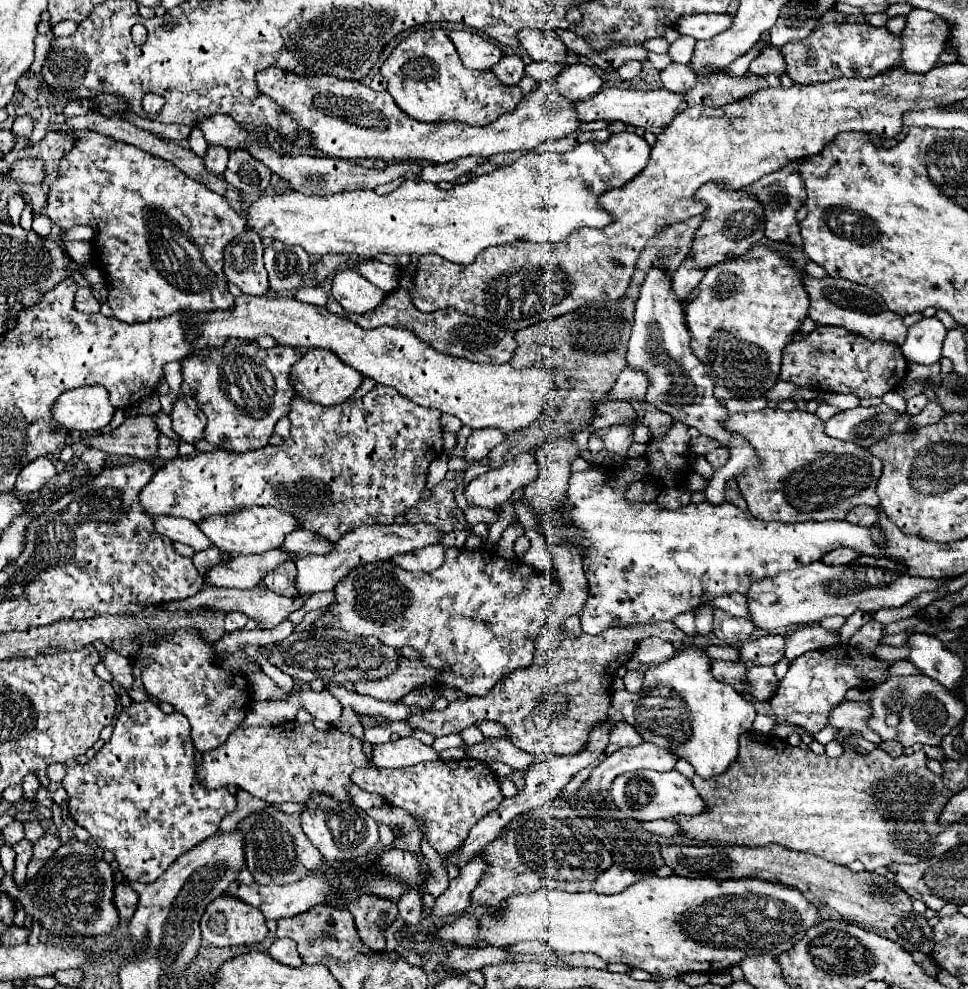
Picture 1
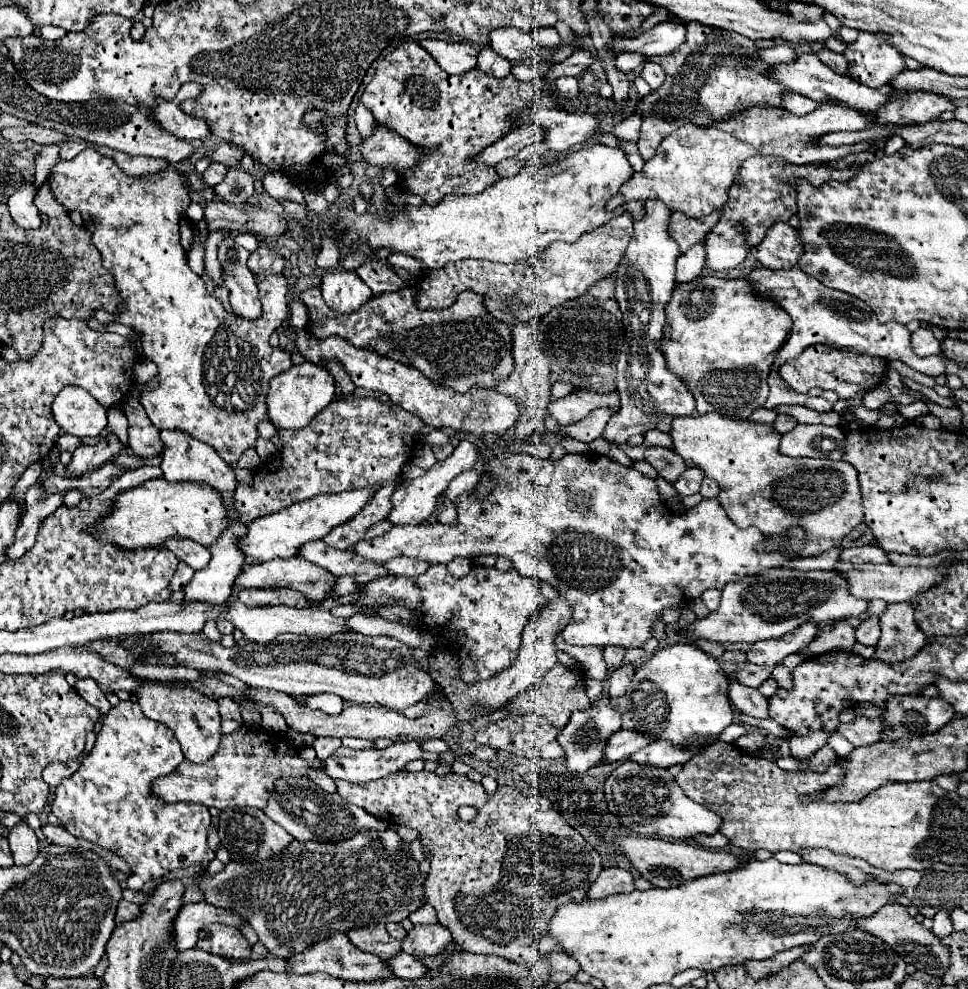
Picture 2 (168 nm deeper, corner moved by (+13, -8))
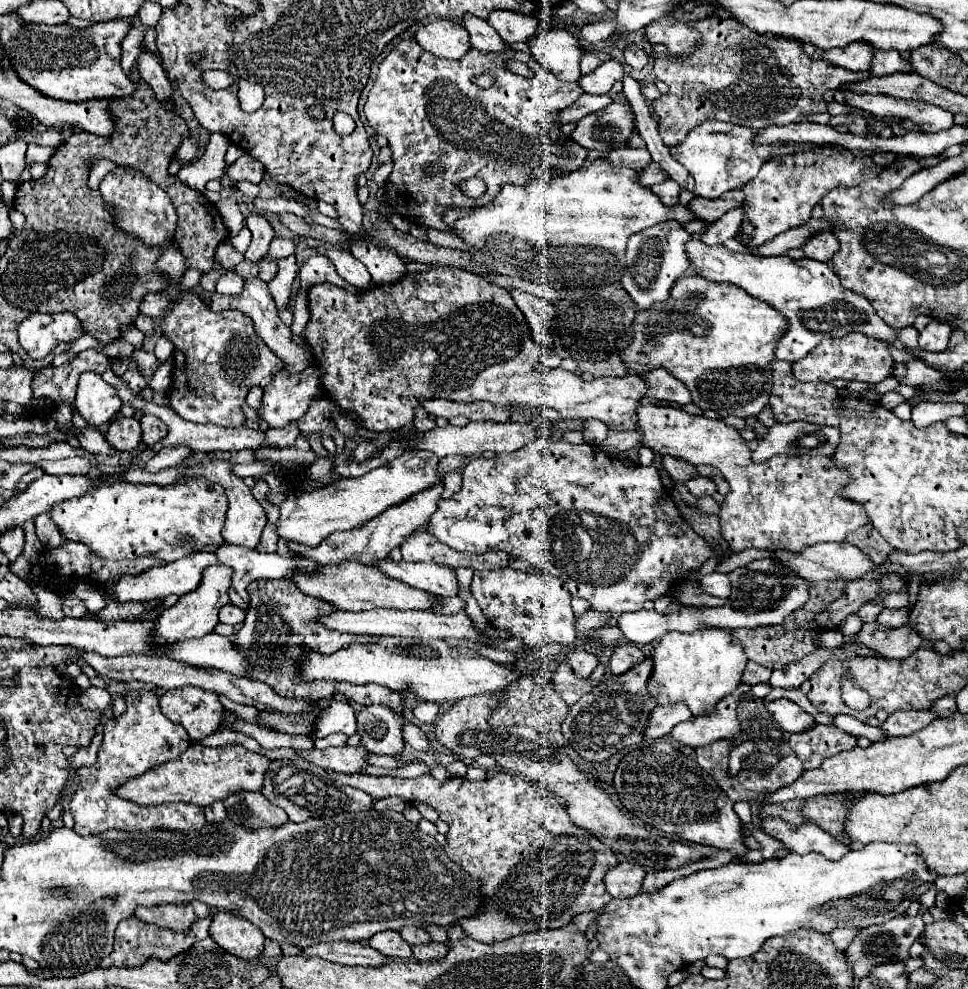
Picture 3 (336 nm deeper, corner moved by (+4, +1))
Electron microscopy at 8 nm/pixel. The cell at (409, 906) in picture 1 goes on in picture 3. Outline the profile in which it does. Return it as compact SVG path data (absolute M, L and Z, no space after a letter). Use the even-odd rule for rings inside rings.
M404 926L404 928L400 930L400 936L402 936L410 946L414 946L414 944L426 944L428 940L432 942L430 934L428 934L424 928L418 928L418 926Z

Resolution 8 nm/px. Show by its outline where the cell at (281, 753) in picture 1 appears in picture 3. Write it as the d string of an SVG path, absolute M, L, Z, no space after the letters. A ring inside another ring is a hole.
M190 744L186 752L174 760L162 762L142 776L130 778L122 786L116 788L116 796L124 800L132 800L140 806L158 806L168 802L186 802L208 806L216 800L224 800L232 792L252 790L258 792L262 788L264 774L270 766L266 756L254 754L244 746L220 746L220 748L206 748L200 744Z

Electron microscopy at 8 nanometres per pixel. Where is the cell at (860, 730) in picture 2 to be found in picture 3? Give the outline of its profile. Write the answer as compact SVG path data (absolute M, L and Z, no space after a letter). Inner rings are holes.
M930 710L926 712L894 712L888 716L886 724L882 726L882 730L890 736L910 736L920 728L926 728L932 720L936 720L938 716Z

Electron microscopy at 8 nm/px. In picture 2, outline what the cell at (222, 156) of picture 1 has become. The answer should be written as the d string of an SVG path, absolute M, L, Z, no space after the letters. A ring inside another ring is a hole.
M211 163L207 167L207 171L203 171L203 181L209 185L209 187L215 187L219 181L223 181L227 169L225 165L219 165L219 163Z

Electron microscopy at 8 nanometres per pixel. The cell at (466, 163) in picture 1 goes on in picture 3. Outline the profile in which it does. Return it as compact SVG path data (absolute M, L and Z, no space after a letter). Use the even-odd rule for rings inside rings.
M582 94L580 100L576 100L576 104L572 104L572 108L568 108L568 110L564 110L560 114L560 122L566 124L568 120L580 120L580 118L584 118L590 112L598 112L598 110L606 108L610 102L614 102L614 100L608 94L604 94L604 96Z

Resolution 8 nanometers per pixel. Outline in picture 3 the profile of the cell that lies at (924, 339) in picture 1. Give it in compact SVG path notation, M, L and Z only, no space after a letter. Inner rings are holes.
M932 320L922 332L920 332L920 348L926 352L944 352L950 342L952 328L946 322Z

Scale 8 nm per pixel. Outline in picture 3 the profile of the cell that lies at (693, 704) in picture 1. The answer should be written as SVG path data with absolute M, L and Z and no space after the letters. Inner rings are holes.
M704 628L692 634L668 632L654 650L654 672L648 680L652 698L658 704L686 702L692 714L712 712L712 708L740 684L746 668L746 654L732 638L732 632L718 628Z

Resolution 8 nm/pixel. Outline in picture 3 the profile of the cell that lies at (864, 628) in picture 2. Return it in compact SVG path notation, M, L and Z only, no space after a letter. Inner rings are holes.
M908 608L900 610L886 610L878 616L878 624L888 626L888 628L902 628L908 624Z

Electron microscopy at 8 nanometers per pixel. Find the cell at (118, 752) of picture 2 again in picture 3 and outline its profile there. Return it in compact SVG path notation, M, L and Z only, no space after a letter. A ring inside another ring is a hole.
M132 690L126 694L126 712L120 718L110 718L104 724L104 740L98 750L96 766L78 770L80 784L70 800L70 812L74 814L74 830L80 836L100 834L112 828L126 828L128 832L168 828L168 830L200 830L206 824L204 808L194 804L162 804L162 806L138 806L126 802L114 794L130 776L140 776L156 764L178 758L190 744L188 732L180 724L172 724L158 706L158 694L152 690Z

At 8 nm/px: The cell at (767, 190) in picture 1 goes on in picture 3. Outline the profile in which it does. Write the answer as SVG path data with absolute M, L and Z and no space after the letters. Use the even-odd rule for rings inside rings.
M824 232L824 236L812 236L808 244L804 246L804 254L812 260L830 264L832 256L840 250L840 242L832 232Z

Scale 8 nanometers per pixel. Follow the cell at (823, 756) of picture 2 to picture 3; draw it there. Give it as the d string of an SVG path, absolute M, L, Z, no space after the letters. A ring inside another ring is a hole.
M816 726L812 732L802 732L802 734L792 734L788 738L788 744L792 752L802 760L804 768L816 768L820 766L826 758L854 748L858 742L856 736L838 730L834 726Z

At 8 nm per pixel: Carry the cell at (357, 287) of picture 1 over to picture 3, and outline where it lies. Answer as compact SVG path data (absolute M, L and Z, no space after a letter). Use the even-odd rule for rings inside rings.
M330 248L326 252L326 256L332 260L332 264L336 266L338 274L352 286L360 288L360 290L368 290L372 286L372 276L368 274L368 268L356 260L348 250L340 250L340 248Z

